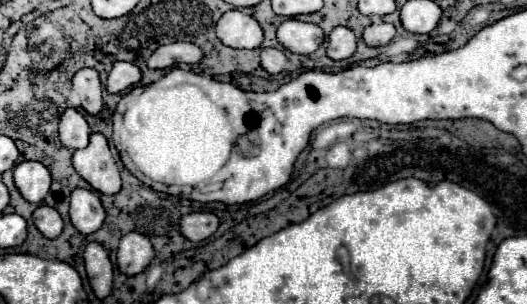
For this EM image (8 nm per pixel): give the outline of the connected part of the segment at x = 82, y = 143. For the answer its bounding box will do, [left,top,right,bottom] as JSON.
[60,109,90,149]

